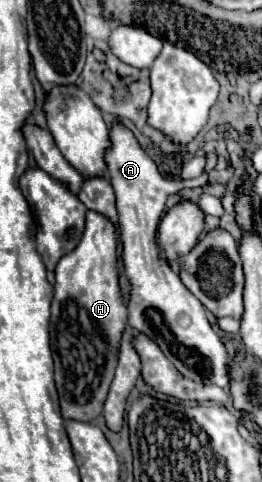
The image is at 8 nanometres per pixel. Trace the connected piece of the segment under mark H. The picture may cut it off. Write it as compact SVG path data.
M88 212L86 230L78 246L62 256L56 266L56 286L52 300L52 318L50 318L50 348L54 356L54 380L60 394L62 418L92 422L104 408L114 368L118 364L120 336L124 332L128 310L120 296L118 288L118 270L116 270L116 234L110 220L96 212Z

